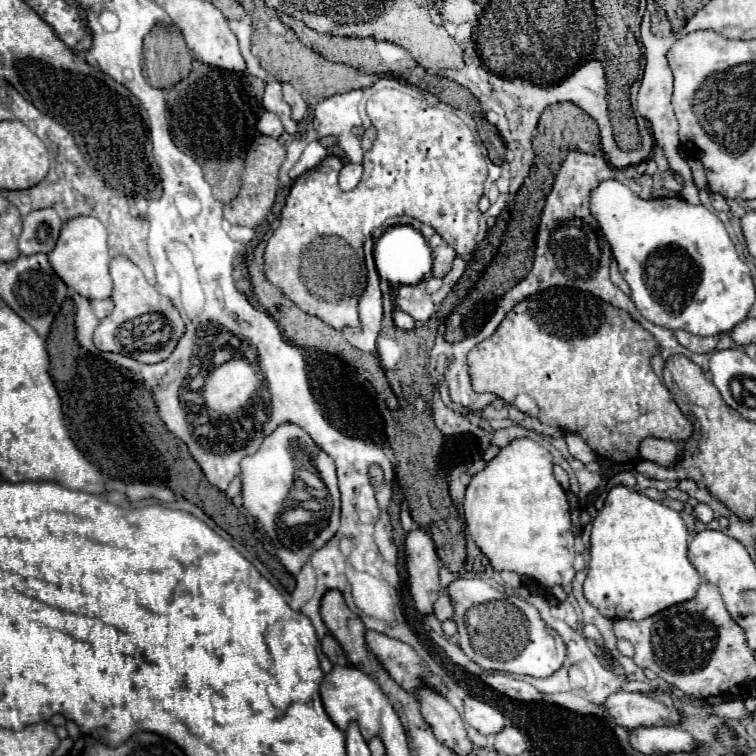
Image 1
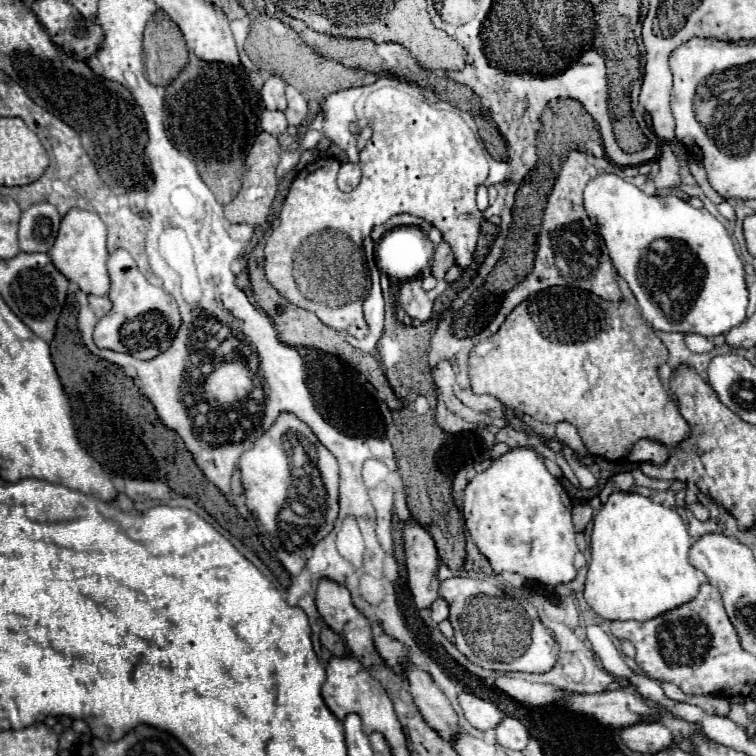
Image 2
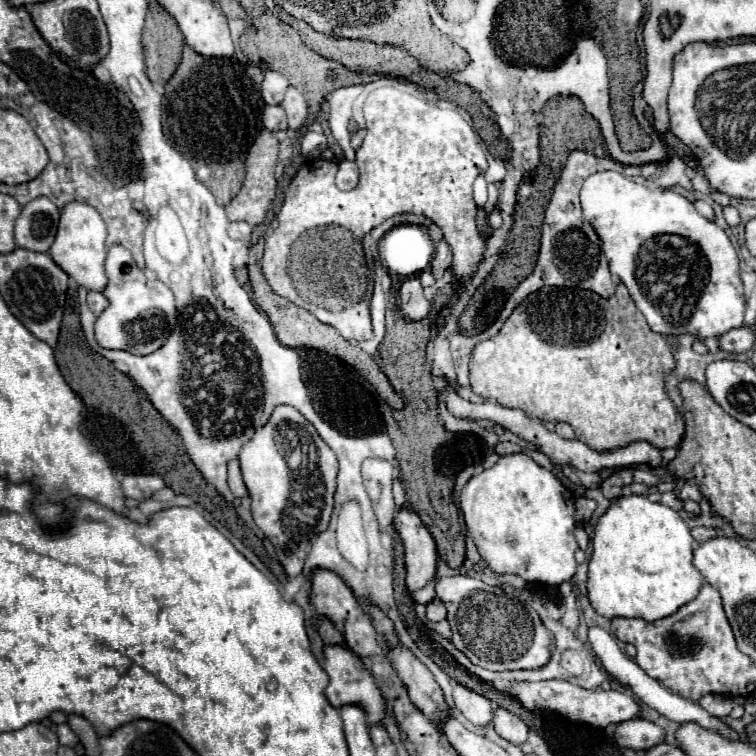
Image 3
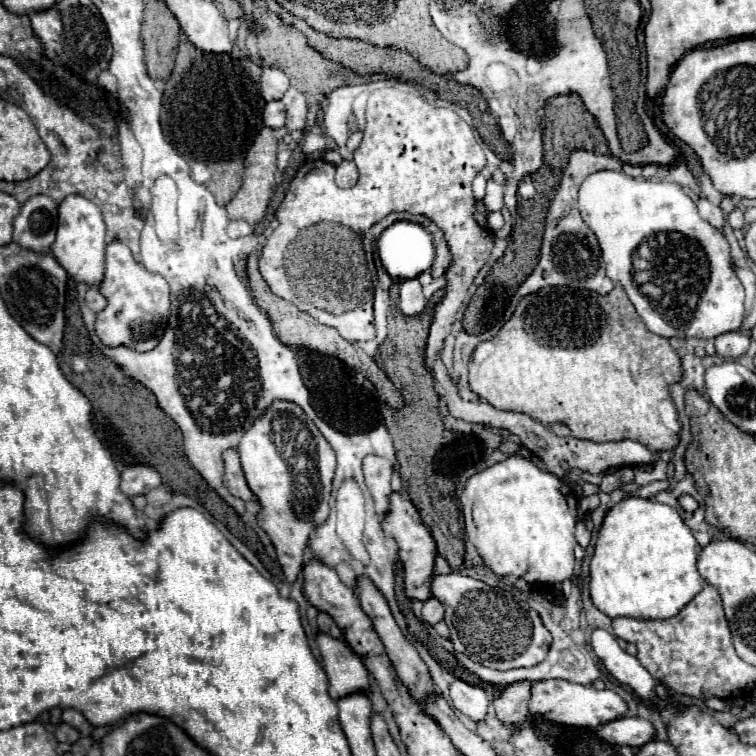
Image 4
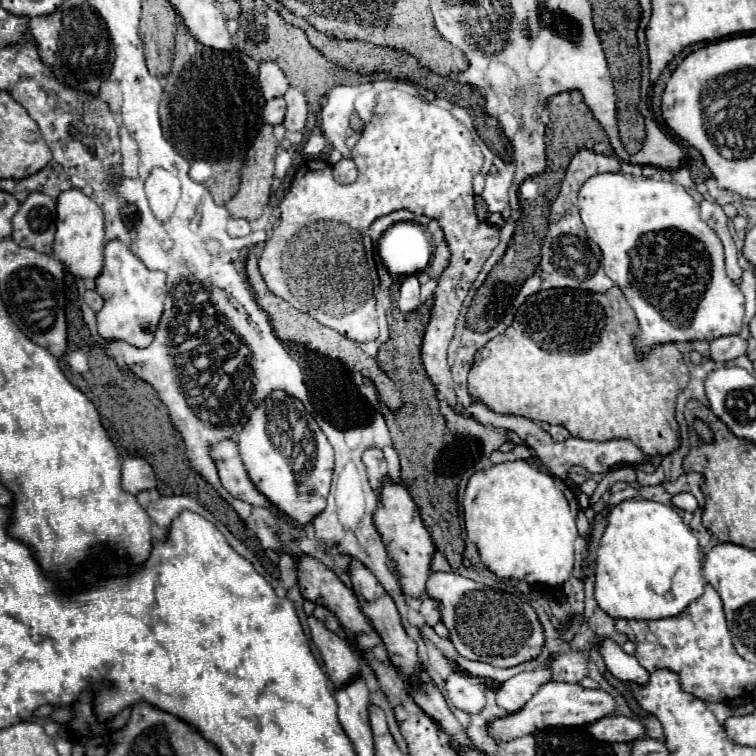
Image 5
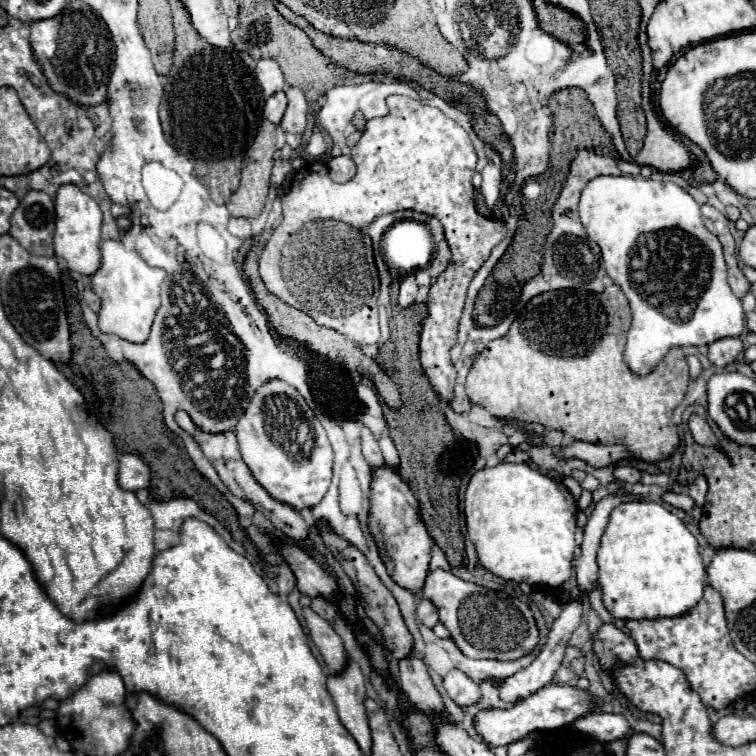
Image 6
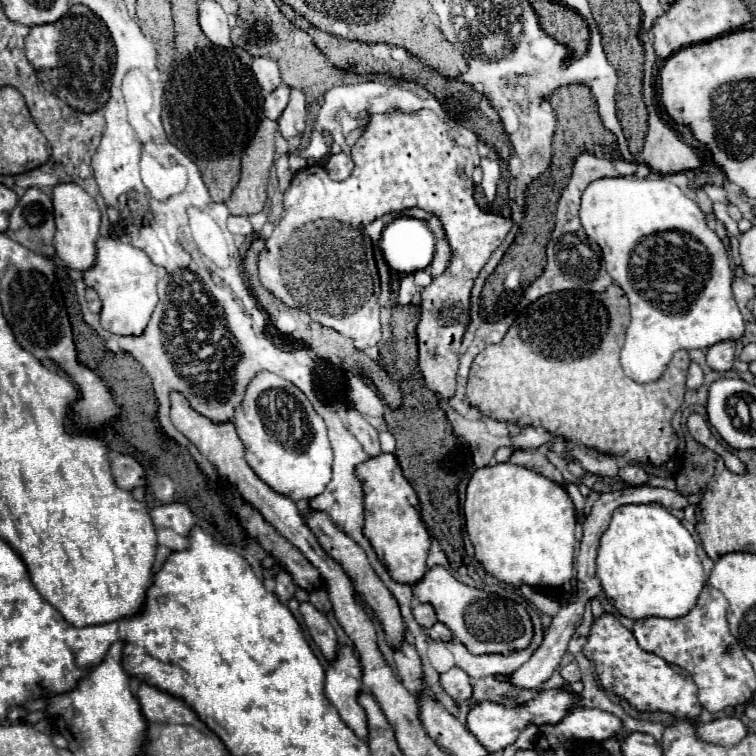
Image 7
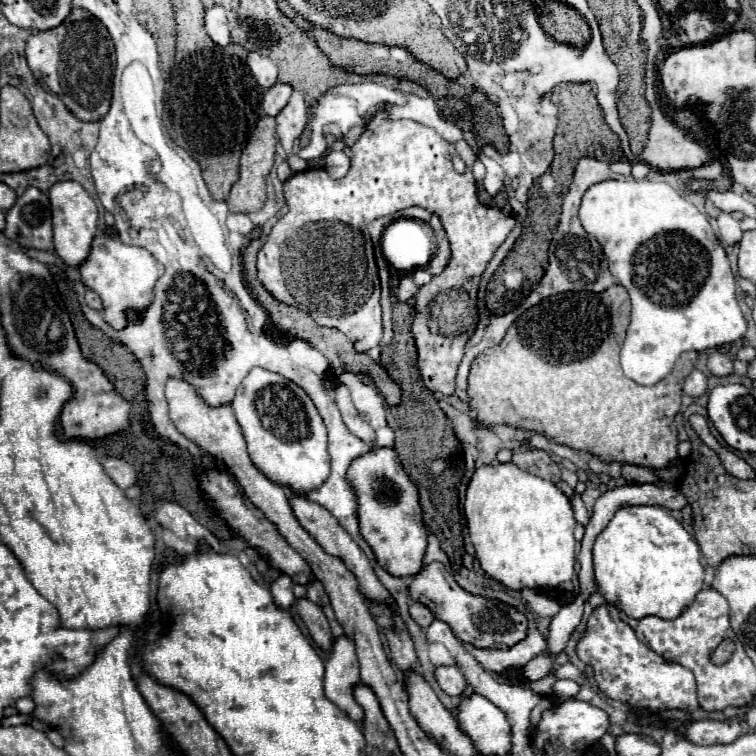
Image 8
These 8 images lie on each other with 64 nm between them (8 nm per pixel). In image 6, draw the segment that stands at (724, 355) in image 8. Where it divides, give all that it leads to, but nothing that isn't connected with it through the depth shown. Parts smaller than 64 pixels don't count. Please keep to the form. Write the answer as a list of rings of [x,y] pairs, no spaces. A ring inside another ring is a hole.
[[[720,338],[708,346],[708,360],[722,368],[734,362],[742,352],[744,352],[744,344],[740,338]]]

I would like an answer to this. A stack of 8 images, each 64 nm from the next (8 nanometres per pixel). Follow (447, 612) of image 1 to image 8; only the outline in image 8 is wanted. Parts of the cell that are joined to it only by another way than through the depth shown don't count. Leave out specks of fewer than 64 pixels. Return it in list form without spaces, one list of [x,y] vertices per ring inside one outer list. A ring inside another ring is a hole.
[[[414,602],[414,604],[410,606],[410,616],[414,618],[414,622],[416,622],[422,630],[426,630],[428,624],[432,624],[432,620],[434,620],[432,610],[430,610],[428,606],[420,604],[420,602]]]

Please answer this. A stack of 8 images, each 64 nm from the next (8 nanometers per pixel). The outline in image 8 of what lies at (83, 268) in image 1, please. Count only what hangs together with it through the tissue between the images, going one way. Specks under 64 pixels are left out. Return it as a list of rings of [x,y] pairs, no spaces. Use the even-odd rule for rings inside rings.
[[[56,182],[50,192],[50,206],[52,206],[52,224],[54,224],[54,248],[56,254],[68,264],[78,268],[88,260],[92,240],[100,234],[98,222],[100,222],[100,212],[96,200],[90,198],[90,194],[82,188],[78,182]]]

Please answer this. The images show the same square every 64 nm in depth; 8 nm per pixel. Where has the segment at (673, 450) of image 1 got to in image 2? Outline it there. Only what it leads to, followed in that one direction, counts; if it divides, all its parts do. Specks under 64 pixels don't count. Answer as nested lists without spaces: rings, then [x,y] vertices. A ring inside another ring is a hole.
[[[638,440],[628,456],[630,462],[652,462],[652,464],[664,464],[672,454],[670,446],[664,446],[654,440]]]

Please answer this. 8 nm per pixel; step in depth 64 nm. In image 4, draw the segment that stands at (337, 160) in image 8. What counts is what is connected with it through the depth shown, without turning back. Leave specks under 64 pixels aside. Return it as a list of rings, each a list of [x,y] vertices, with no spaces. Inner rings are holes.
[[[342,162],[336,166],[336,184],[340,188],[352,188],[358,182],[358,168],[354,162]]]

